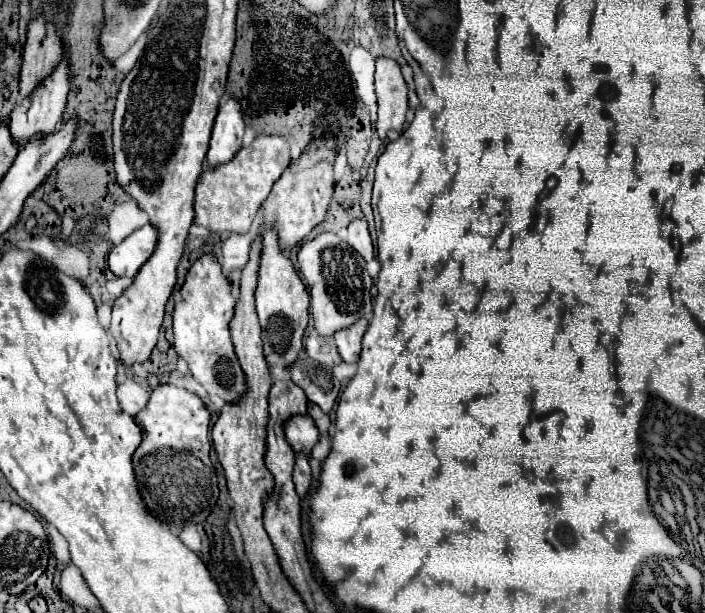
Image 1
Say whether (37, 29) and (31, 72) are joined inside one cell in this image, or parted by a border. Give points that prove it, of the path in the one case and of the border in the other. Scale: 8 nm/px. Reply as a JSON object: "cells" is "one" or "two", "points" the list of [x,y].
{"cells":"one","points":[[32,51]]}

